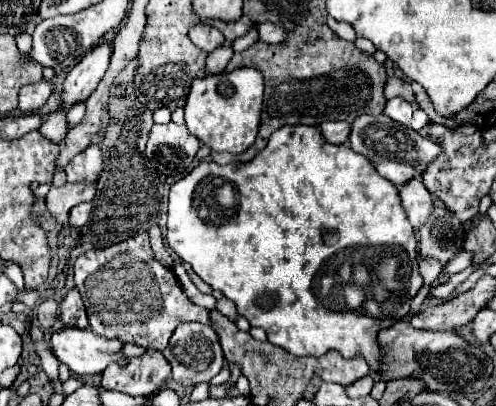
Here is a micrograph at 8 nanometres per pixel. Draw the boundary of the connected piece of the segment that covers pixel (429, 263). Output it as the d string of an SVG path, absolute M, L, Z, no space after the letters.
M421 259L419 263L419 273L425 283L433 283L443 271L443 265L437 259Z

